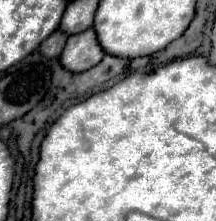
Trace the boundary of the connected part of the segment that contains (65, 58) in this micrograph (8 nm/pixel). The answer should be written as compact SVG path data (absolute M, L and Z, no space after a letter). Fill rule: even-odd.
M90 28L82 34L68 38L64 52L60 54L60 64L70 72L84 72L96 66L102 60L102 56L104 50L96 40L96 32Z

